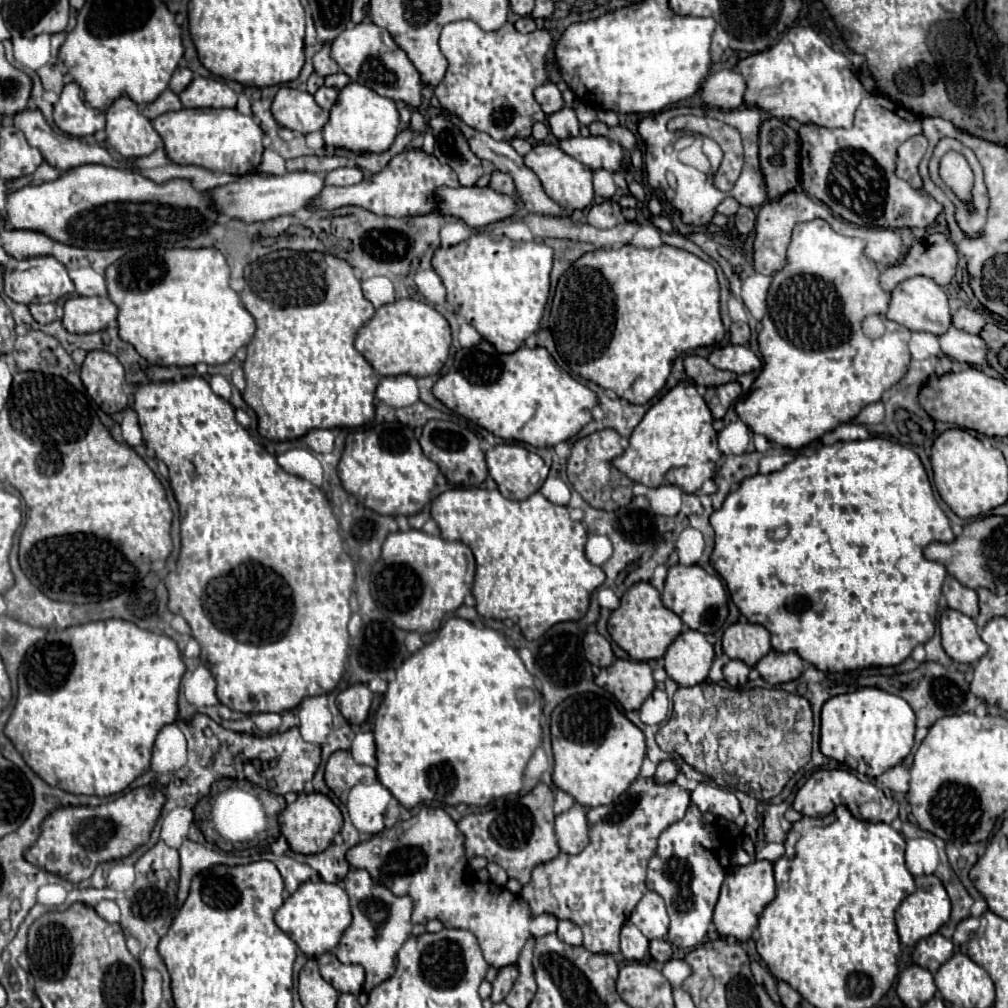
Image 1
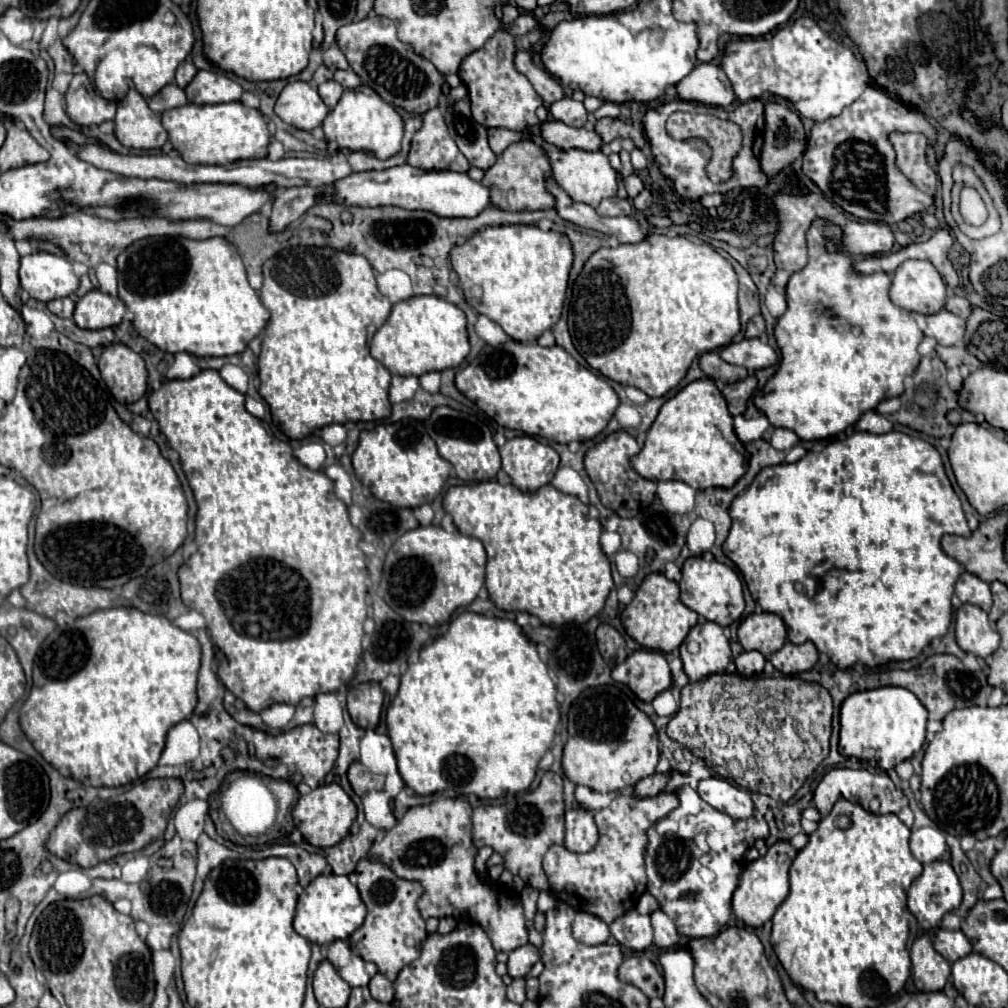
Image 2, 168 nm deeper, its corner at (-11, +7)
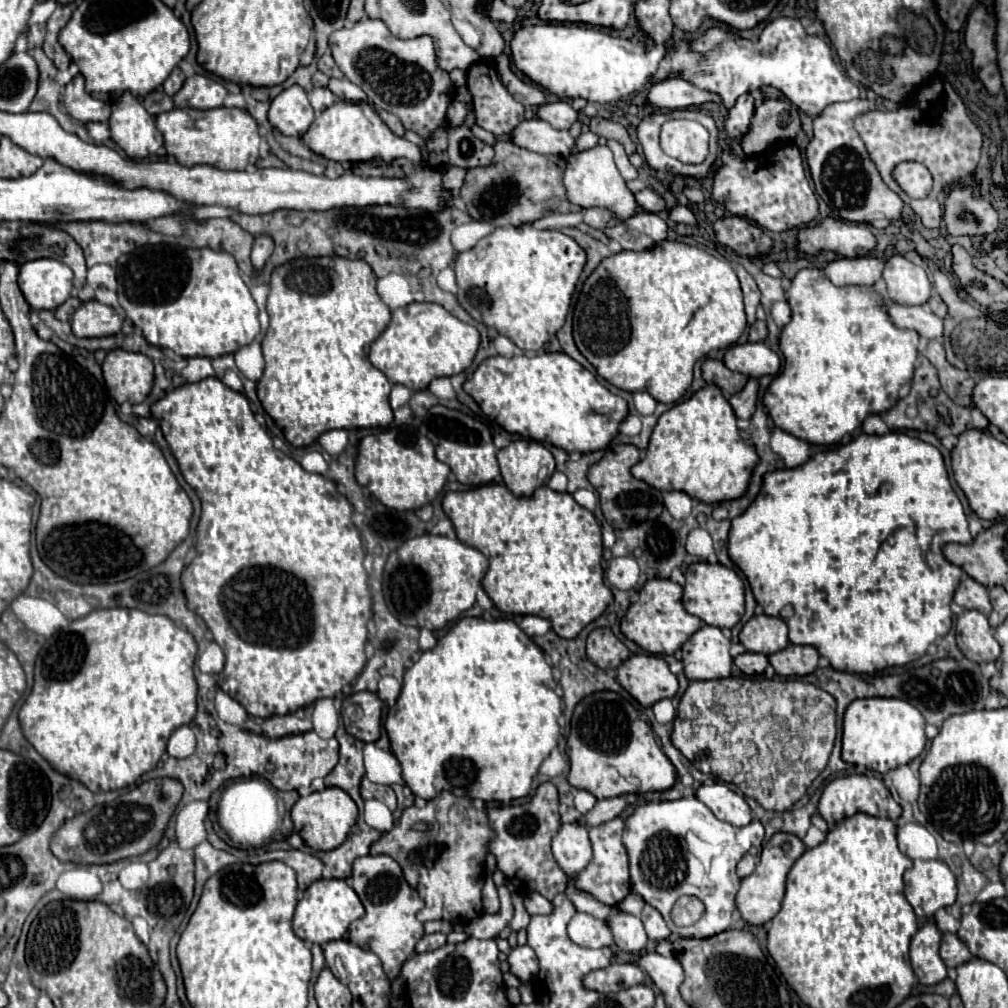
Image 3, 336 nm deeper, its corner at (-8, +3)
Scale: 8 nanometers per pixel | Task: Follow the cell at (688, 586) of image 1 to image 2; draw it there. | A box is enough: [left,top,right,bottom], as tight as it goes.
[679,556,745,626]

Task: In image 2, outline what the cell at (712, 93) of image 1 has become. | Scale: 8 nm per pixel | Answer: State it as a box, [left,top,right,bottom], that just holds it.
[677,62,735,106]

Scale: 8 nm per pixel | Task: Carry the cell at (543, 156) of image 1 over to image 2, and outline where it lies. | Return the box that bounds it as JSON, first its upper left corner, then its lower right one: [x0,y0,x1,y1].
[525,131,619,208]

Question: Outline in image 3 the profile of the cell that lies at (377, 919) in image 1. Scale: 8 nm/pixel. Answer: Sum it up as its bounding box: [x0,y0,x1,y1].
[348,856,424,982]

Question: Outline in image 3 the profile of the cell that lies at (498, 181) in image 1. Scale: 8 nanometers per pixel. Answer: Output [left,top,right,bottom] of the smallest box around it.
[460,142,580,226]

